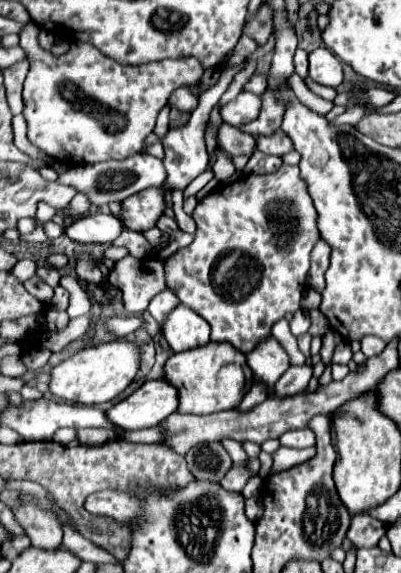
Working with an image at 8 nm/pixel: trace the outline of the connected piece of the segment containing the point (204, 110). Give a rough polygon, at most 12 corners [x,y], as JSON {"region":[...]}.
{"region":[[229,85],[203,93],[163,139],[167,187],[185,191],[207,169],[205,121]]}

